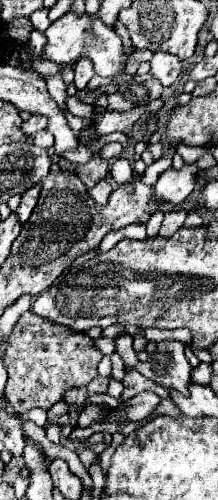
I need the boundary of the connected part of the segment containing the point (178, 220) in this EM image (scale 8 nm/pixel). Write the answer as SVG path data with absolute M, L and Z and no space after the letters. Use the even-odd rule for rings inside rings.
M174 211L174 213L166 213L164 223L160 227L160 235L162 237L172 237L186 221L186 211Z

